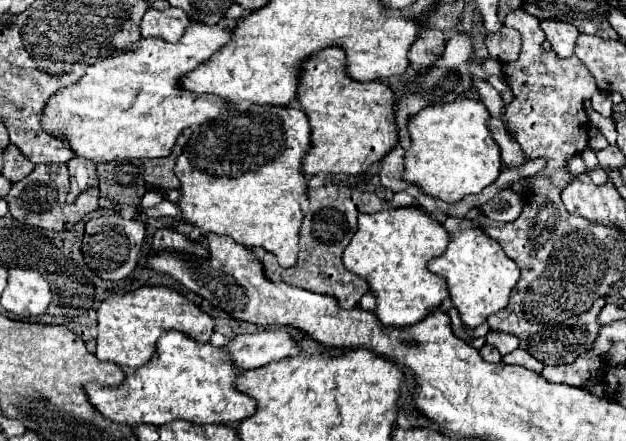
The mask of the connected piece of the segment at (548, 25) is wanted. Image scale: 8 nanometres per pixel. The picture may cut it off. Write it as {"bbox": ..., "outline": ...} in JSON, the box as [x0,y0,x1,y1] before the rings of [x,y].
{"bbox":[541,20,579,58],"outline":[[[543,20],[541,28],[559,58],[567,58],[573,54],[575,42],[579,38],[579,30],[573,24],[559,20]]]}

